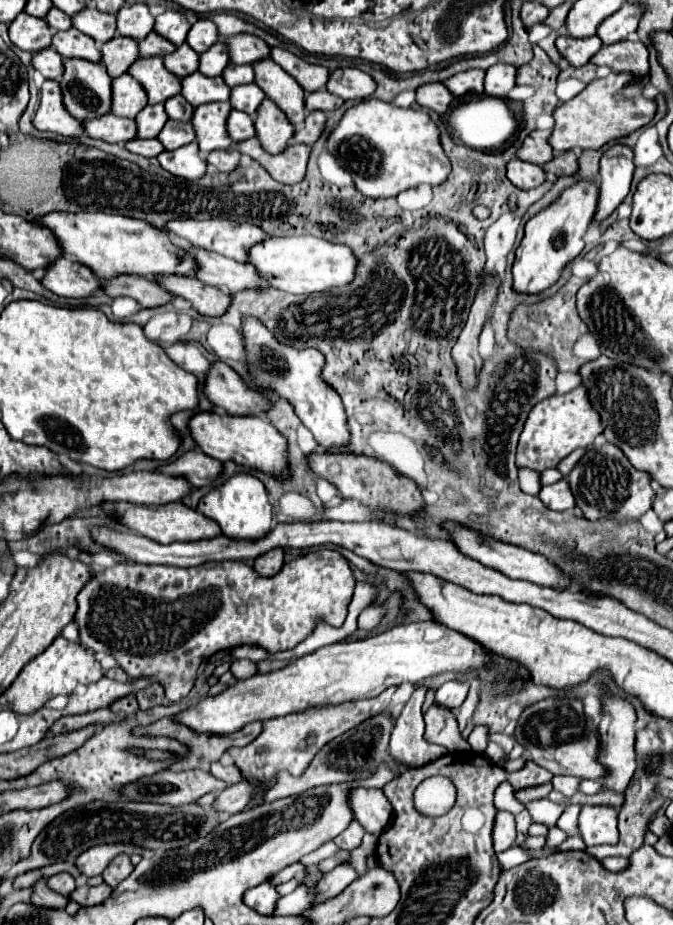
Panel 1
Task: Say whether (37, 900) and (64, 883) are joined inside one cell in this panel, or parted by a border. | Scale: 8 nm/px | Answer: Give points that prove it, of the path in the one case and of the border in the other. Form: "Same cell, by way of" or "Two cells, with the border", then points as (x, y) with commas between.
Two cells, with the border (47, 880), (47, 885), (50, 888), (52, 888), (52, 890), (55, 890), (56, 892), (59, 892), (60, 894), (69, 897)

